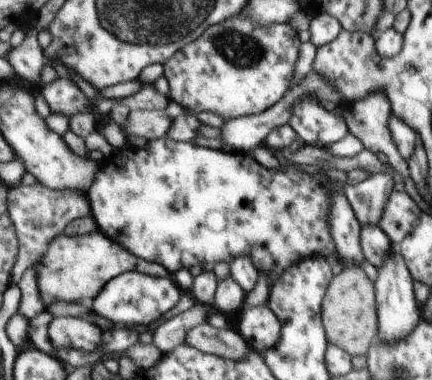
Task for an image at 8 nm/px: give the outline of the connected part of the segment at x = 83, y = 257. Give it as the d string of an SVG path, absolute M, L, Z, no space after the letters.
M100 228L86 235L58 236L46 256L35 267L38 268L40 292L48 307L54 302L90 304L104 292L110 282L130 271L142 271L162 278L174 276L169 267L140 258Z

